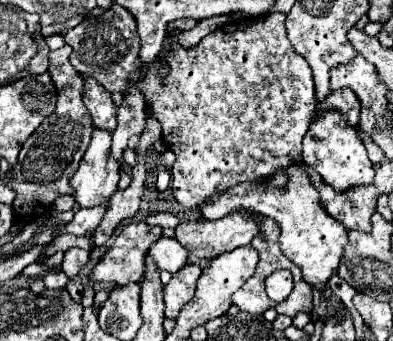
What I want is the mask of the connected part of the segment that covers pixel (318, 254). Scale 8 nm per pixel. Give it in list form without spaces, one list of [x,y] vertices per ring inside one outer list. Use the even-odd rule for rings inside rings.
[[[298,162],[286,168],[286,176],[288,176],[288,184],[284,190],[254,186],[244,196],[222,194],[222,196],[216,196],[214,202],[206,204],[206,208],[202,208],[200,212],[206,220],[220,220],[234,210],[250,210],[276,220],[282,228],[280,250],[290,262],[294,262],[302,270],[306,284],[322,292],[328,286],[330,276],[338,272],[342,250],[346,246],[346,228],[332,216],[326,216],[326,208],[322,206],[316,188],[310,184],[308,172],[304,172],[298,166]]]

